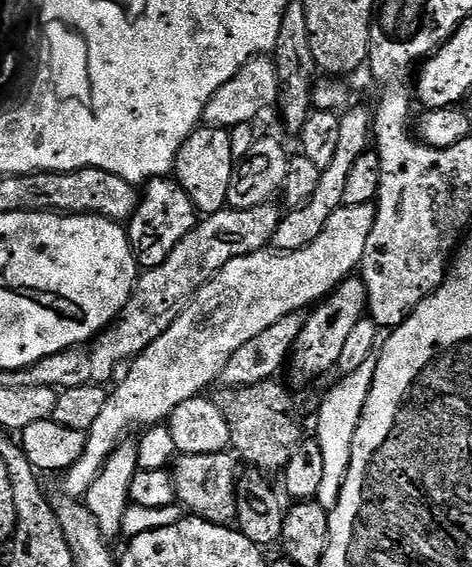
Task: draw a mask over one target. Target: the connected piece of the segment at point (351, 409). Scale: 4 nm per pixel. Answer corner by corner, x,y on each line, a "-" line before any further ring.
377,328
374,342
366,359
353,372
343,374
339,378
340,381
325,395
320,405
314,435
321,446
322,456
324,456
324,475
316,499
328,511
334,510
338,501
338,493
348,471
352,451
356,447
355,435
358,433
363,409
367,405
371,385
375,379
376,367
379,366
380,355
383,354
391,332
388,328

